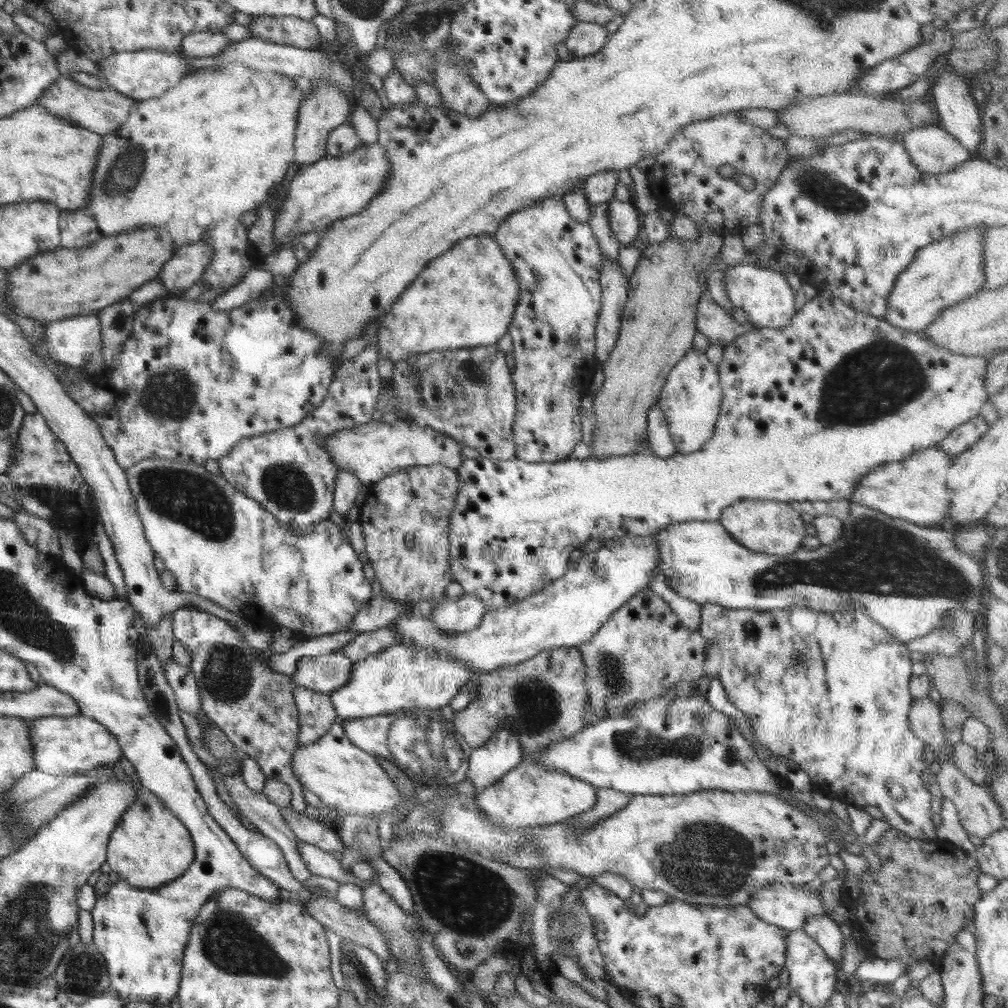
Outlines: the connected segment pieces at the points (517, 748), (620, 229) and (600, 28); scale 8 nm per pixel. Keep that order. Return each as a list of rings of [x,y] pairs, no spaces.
[[[500,725],[482,746],[471,750],[466,779],[472,780],[478,794],[495,785],[522,761],[523,750],[517,734],[508,725]]]
[[[615,197],[608,203],[608,222],[621,245],[633,244],[642,227],[641,213],[630,201],[620,201]]]
[[[580,22],[570,29],[564,44],[574,58],[581,59],[597,53],[608,42],[609,36],[605,25]]]

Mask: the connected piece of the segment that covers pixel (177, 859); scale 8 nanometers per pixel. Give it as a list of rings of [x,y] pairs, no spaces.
[[[141,787],[138,800],[130,806],[130,809],[121,818],[118,828],[111,834],[107,846],[107,863],[112,871],[120,875],[120,880],[140,889],[155,890],[186,873],[186,870],[194,862],[195,847],[184,823],[180,822],[180,819],[176,818],[174,813],[166,808],[153,792]]]

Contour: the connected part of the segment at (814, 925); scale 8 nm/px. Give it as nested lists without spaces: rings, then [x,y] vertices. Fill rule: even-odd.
[[[828,915],[808,918],[808,922],[804,922],[802,929],[816,941],[816,944],[820,945],[822,950],[825,950],[827,957],[835,966],[842,964],[843,934],[839,925],[832,921]]]

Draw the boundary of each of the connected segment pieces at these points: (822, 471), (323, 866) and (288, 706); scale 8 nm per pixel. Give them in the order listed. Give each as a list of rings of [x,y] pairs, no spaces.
[[[822,290],[818,293],[814,299],[809,300],[802,309],[800,309],[793,317],[792,320],[788,323],[788,326],[783,326],[781,329],[776,328],[763,328],[763,329],[752,329],[736,337],[732,342],[729,342],[723,348],[724,357],[722,362],[719,364],[720,368],[720,387],[723,391],[723,400],[720,407],[720,416],[718,422],[716,422],[715,432],[712,437],[710,437],[706,443],[702,445],[700,451],[691,452],[691,453],[674,453],[669,457],[659,457],[656,455],[648,454],[647,452],[634,452],[629,455],[615,456],[615,457],[604,457],[604,458],[592,458],[587,457],[586,459],[573,459],[568,458],[563,461],[558,462],[533,462],[529,463],[521,458],[514,457],[510,460],[498,459],[490,460],[486,457],[478,457],[473,459],[464,458],[462,464],[455,469],[458,473],[460,490],[458,490],[458,498],[456,498],[456,505],[452,512],[449,514],[449,533],[448,533],[448,542],[449,542],[449,557],[450,557],[450,572],[454,581],[456,581],[464,589],[466,595],[476,595],[478,598],[481,598],[481,601],[487,606],[488,610],[492,609],[503,609],[504,607],[516,604],[525,598],[531,597],[533,594],[540,592],[544,585],[547,585],[549,582],[564,576],[566,570],[568,570],[569,565],[569,556],[572,550],[580,549],[584,542],[588,542],[591,539],[606,540],[610,538],[620,538],[626,534],[638,534],[638,535],[648,535],[655,534],[656,530],[662,529],[665,526],[668,526],[672,523],[681,523],[686,521],[717,521],[720,518],[721,510],[732,506],[732,504],[738,503],[739,501],[744,500],[757,500],[757,499],[767,499],[774,500],[784,503],[789,503],[792,501],[838,501],[838,500],[849,500],[849,498],[854,494],[856,490],[856,483],[860,483],[861,480],[865,477],[865,474],[874,470],[875,467],[898,461],[905,461],[907,458],[910,458],[916,451],[927,449],[930,447],[936,446],[940,441],[942,441],[948,434],[952,433],[952,430],[955,430],[958,426],[965,424],[969,419],[972,419],[980,414],[981,408],[984,407],[984,404],[988,402],[988,396],[986,394],[986,388],[984,388],[984,377],[986,377],[986,368],[989,357],[982,355],[963,355],[955,354],[950,352],[947,348],[943,346],[937,346],[934,344],[930,338],[927,338],[927,334],[924,334],[924,331],[918,332],[908,332],[902,330],[901,328],[896,328],[892,326],[889,322],[886,322],[882,317],[875,317],[871,314],[866,314],[865,312],[860,312],[859,310],[854,310],[851,306],[844,304],[837,296],[834,296],[831,292],[827,290]]]
[[[298,840],[298,852],[302,856],[302,862],[306,864],[306,868],[312,875],[330,878],[341,884],[359,884],[362,888],[369,884],[355,879],[351,872],[346,872],[340,866],[340,862],[332,854],[322,851],[316,846],[311,846],[302,842],[302,840]]]
[[[191,605],[180,607],[172,613],[172,635],[181,642],[192,657],[190,666],[198,684],[201,710],[213,721],[235,748],[252,757],[260,765],[262,772],[268,779],[276,779],[287,784],[292,791],[291,806],[287,810],[294,813],[303,813],[308,805],[303,795],[303,788],[294,776],[291,760],[298,741],[298,709],[295,705],[293,690],[295,685],[291,675],[273,671],[267,663],[267,658],[260,657],[259,649],[251,647],[244,638],[232,628],[229,622],[216,615],[200,612]]]

